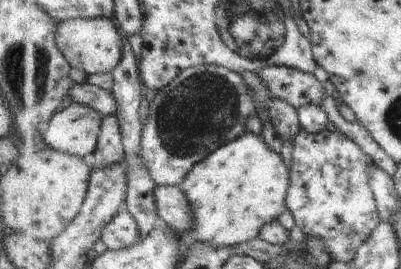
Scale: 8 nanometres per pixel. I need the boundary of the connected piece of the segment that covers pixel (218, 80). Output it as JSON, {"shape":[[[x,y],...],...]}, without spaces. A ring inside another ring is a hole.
{"shape":[[[199,65],[181,71],[171,84],[164,86],[152,100],[149,114],[142,127],[141,156],[151,178],[159,185],[179,186],[190,170],[212,152],[223,145],[242,137],[247,128],[247,120],[251,116],[257,117],[255,96],[249,86],[239,75],[231,69],[217,65]]]}

